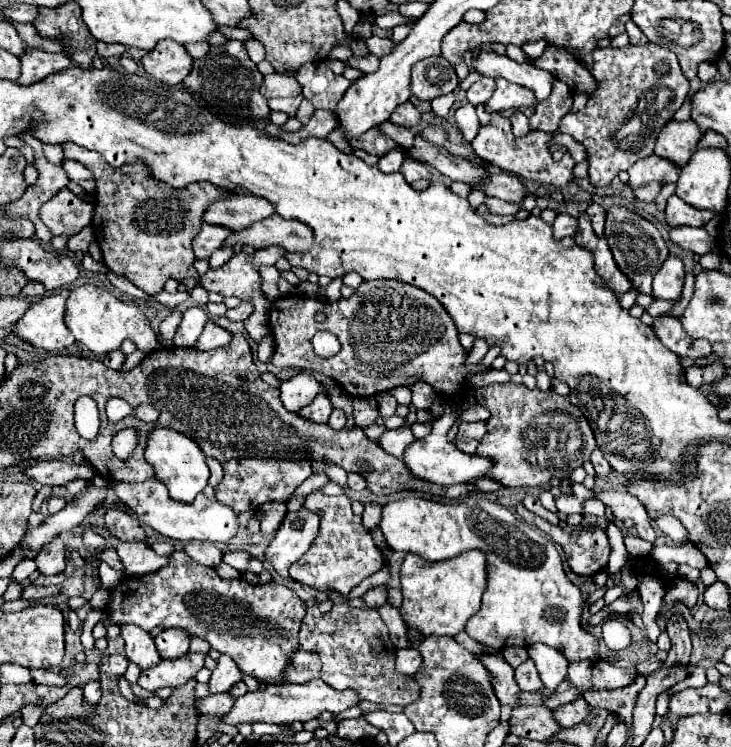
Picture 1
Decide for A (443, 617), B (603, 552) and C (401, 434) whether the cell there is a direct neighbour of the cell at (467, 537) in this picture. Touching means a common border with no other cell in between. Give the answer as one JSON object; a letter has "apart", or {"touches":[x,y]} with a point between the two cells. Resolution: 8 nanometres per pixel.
{"A":{"touches":[454,557]},"B":{"touches":[534,525]},"C":"apart"}

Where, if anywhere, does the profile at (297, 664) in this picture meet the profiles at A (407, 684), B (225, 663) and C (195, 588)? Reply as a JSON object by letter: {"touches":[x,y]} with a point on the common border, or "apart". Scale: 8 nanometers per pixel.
{"A":{"touches":[319,657]},"B":"apart","C":{"touches":[289,664]}}

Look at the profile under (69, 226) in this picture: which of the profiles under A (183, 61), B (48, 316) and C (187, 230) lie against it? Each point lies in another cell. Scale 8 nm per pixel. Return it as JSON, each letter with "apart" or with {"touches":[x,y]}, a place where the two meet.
{"A":"apart","B":"apart","C":{"touches":[93,212]}}

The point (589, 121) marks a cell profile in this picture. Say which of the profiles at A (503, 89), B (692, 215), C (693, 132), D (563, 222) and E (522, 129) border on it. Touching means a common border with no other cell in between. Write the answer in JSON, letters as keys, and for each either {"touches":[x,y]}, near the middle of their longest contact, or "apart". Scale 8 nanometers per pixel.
{"A":"apart","B":"apart","C":{"touches":[659,134]},"D":"apart","E":"apart"}

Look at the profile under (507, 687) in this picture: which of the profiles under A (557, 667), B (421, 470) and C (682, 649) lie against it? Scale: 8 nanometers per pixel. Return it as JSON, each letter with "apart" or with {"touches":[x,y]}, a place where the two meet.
{"A":"apart","B":"apart","C":"apart"}

